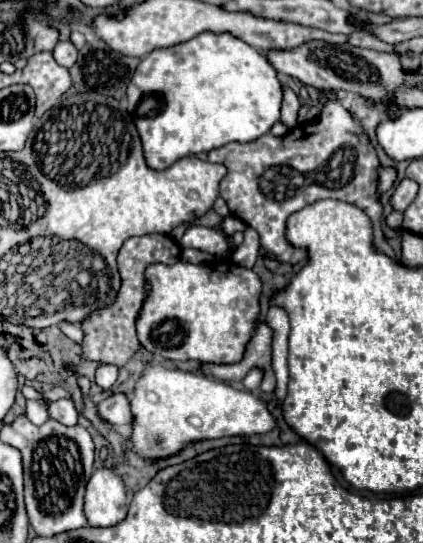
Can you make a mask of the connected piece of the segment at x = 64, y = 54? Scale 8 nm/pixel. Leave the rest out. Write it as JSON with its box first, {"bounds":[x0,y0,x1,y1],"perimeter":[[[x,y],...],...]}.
{"bounds":[54,41,78,67],"perimeter":[[[58,41],[58,45],[54,47],[54,59],[62,65],[62,67],[72,67],[76,63],[78,51],[72,45],[72,41]]]}

